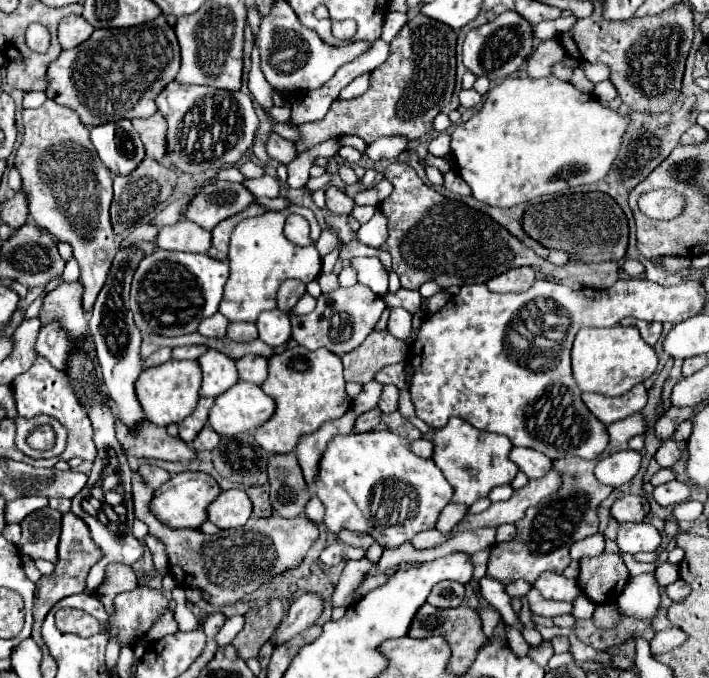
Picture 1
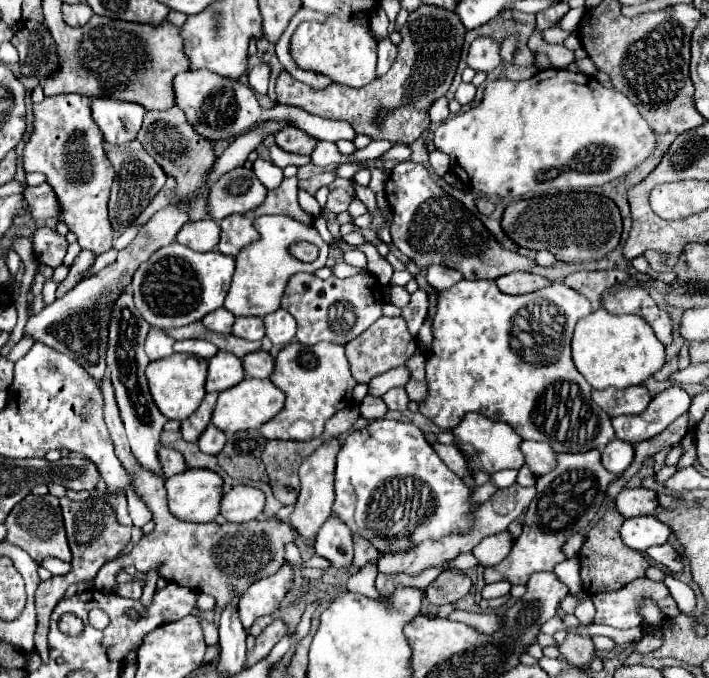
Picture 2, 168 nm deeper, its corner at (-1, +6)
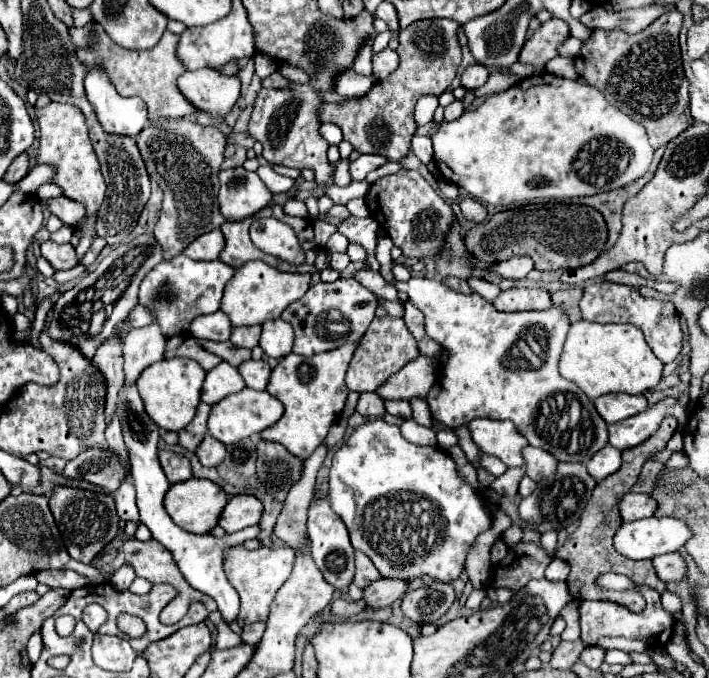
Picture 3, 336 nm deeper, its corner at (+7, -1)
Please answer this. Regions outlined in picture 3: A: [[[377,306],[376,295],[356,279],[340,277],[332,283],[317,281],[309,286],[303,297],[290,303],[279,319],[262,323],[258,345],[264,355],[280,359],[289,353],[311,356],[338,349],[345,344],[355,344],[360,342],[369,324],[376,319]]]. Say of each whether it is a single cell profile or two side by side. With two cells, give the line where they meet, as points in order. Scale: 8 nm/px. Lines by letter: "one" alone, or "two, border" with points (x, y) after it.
A: two, border (280, 318), (285, 320), (292, 328), (292, 352)

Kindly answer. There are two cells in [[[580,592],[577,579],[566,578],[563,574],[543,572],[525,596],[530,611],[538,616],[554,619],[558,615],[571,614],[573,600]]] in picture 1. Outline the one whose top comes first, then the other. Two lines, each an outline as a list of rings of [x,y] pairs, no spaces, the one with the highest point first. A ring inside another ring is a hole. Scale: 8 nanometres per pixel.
[[[543,572],[533,582],[533,587],[537,588],[547,600],[571,603],[581,592],[577,579],[566,578],[563,574],[552,572]]]
[[[532,588],[525,594],[529,602],[530,611],[538,616],[546,616],[554,619],[558,615],[571,614],[573,603],[555,600],[547,600],[537,588]]]

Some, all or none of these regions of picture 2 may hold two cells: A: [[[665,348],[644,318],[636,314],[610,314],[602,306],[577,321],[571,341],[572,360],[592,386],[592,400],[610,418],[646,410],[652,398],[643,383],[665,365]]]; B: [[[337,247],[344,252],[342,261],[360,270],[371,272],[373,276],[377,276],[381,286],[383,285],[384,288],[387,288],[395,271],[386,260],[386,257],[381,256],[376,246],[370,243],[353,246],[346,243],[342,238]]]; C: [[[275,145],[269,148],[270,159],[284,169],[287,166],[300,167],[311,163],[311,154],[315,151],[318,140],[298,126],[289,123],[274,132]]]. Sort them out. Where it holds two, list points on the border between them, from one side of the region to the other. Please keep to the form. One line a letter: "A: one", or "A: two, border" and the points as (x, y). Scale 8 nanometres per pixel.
A: two, border (642, 384), (639, 383), (621, 388), (611, 386), (602, 389), (592, 389)
B: two, border (344, 252), (347, 249), (360, 249), (366, 257), (365, 269)
C: two, border (275, 145), (285, 151), (310, 156)

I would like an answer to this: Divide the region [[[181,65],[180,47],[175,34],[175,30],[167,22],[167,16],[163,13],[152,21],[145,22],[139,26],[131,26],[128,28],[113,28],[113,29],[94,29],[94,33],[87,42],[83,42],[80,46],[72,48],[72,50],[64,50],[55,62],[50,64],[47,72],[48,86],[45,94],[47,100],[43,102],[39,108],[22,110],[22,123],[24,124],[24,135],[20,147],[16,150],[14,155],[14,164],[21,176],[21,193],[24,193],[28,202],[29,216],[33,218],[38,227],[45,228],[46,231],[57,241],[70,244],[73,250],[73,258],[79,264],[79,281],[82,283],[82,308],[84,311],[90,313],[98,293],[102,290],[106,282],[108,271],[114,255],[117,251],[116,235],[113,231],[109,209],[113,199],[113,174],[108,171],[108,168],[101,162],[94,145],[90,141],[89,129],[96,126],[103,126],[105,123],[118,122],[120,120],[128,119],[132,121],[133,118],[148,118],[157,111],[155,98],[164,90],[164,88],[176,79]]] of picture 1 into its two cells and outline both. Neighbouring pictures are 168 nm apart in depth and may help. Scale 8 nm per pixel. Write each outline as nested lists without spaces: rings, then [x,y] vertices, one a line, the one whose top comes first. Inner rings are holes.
[[[163,13],[139,26],[113,29],[94,29],[87,42],[72,50],[64,50],[47,72],[48,86],[45,94],[57,104],[76,112],[84,126],[91,129],[105,123],[133,118],[148,118],[157,111],[155,98],[176,79],[181,65],[180,47],[175,30]]]
[[[47,99],[39,108],[22,110],[22,123],[24,135],[14,155],[14,164],[21,176],[20,191],[26,196],[29,216],[37,226],[45,228],[57,242],[72,246],[73,258],[79,264],[79,281],[83,287],[82,308],[90,313],[106,282],[118,247],[109,214],[113,199],[113,174],[104,166],[94,149],[88,127],[70,108]]]

